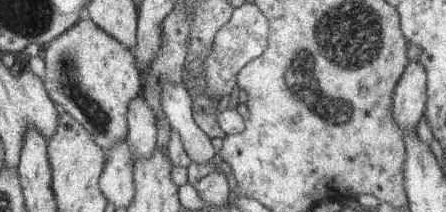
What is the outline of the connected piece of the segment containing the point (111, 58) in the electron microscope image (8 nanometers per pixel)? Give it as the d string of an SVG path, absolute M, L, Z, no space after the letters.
M79 19L68 31L42 49L46 67L45 90L50 99L80 121L96 145L108 152L128 133L128 111L132 99L144 90L133 52L110 37L90 19Z

